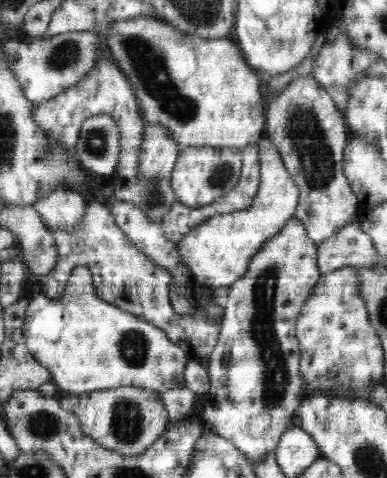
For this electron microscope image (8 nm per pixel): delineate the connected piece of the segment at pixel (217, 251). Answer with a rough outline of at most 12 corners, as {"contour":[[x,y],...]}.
{"contour":[[258,142],[260,184],[243,210],[177,242],[209,288],[231,286],[277,236],[300,191],[275,144]]}

